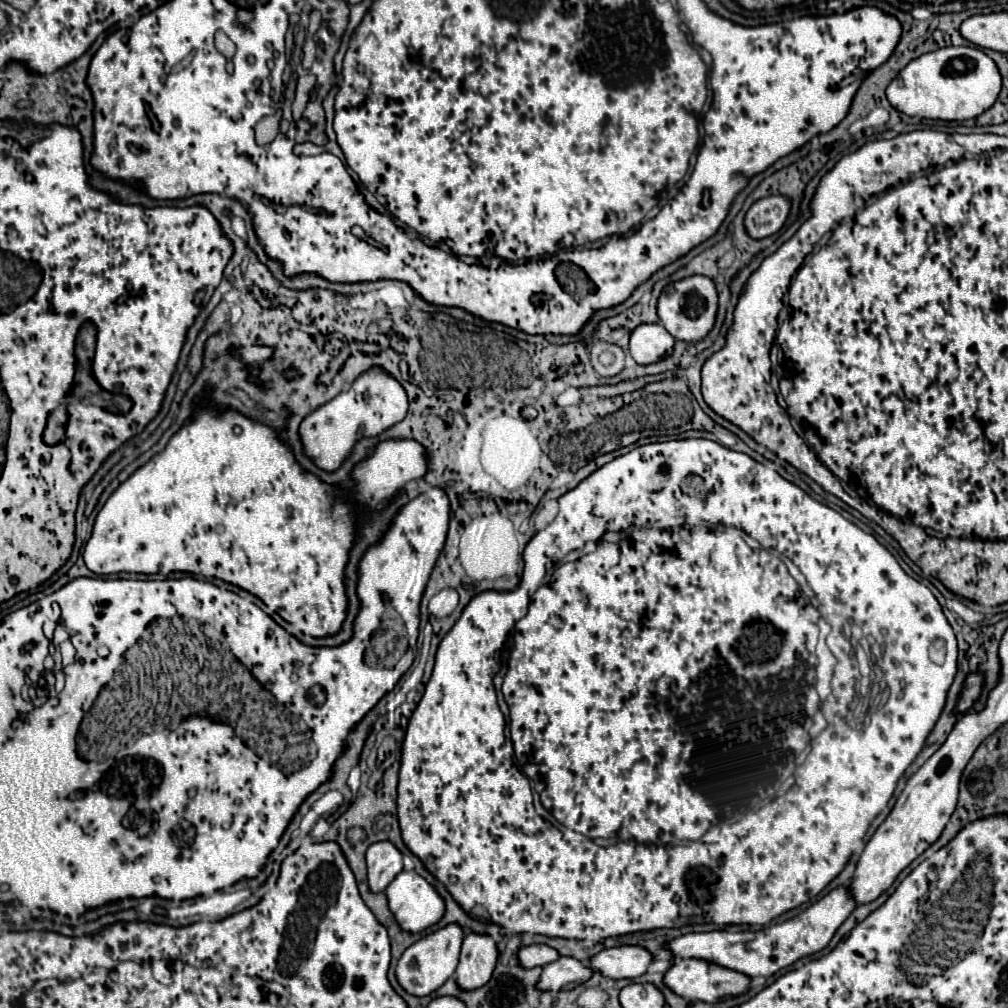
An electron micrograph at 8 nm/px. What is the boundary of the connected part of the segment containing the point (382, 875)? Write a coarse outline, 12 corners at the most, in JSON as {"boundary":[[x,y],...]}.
{"boundary":[[389,842],[367,850],[369,890],[381,894],[403,870],[401,852]]}

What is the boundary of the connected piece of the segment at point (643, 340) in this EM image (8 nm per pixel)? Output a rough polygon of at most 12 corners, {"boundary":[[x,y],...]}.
{"boundary":[[639,324],[629,354],[653,364],[673,352],[675,338],[661,324]]}

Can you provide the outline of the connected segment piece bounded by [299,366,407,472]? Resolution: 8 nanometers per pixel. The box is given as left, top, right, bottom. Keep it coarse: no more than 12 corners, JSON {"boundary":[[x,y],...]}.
{"boundary":[[383,368],[309,414],[305,454],[333,472],[363,436],[407,414],[405,388]]}

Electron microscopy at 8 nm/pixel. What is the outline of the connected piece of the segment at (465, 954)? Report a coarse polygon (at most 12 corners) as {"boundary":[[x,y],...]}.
{"boundary":[[469,932],[455,980],[461,990],[485,986],[499,950],[491,936]]}

